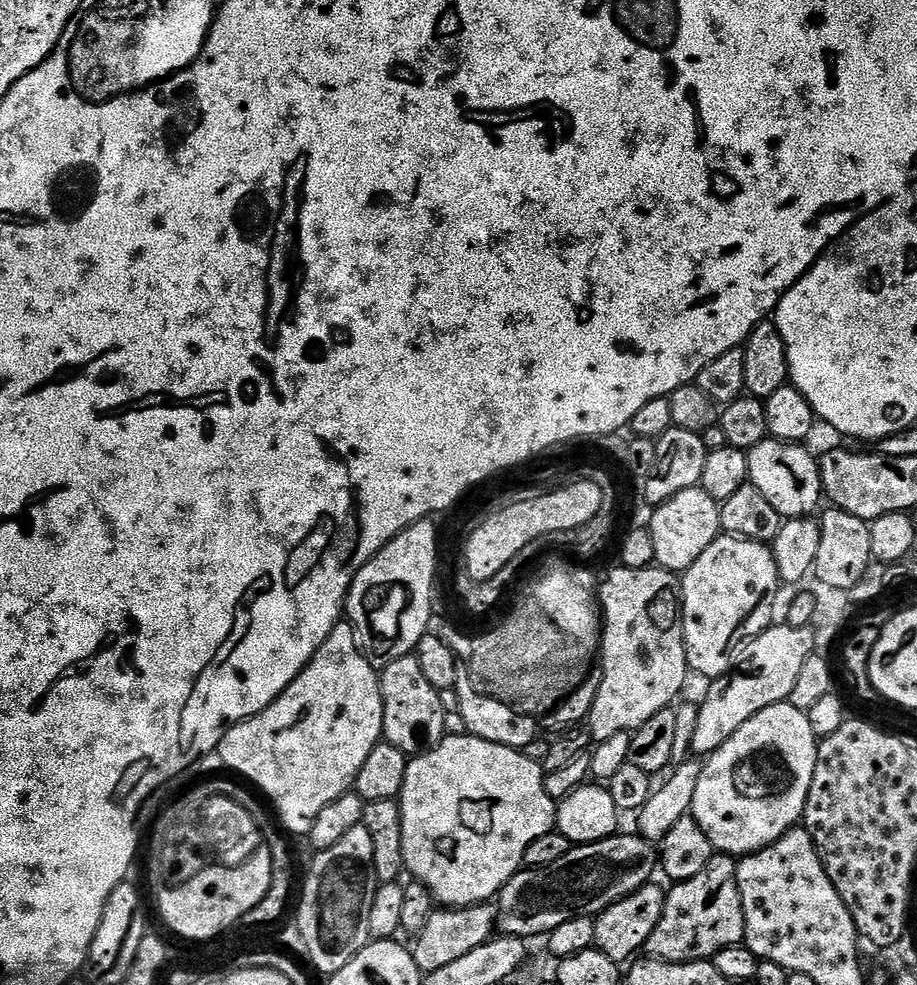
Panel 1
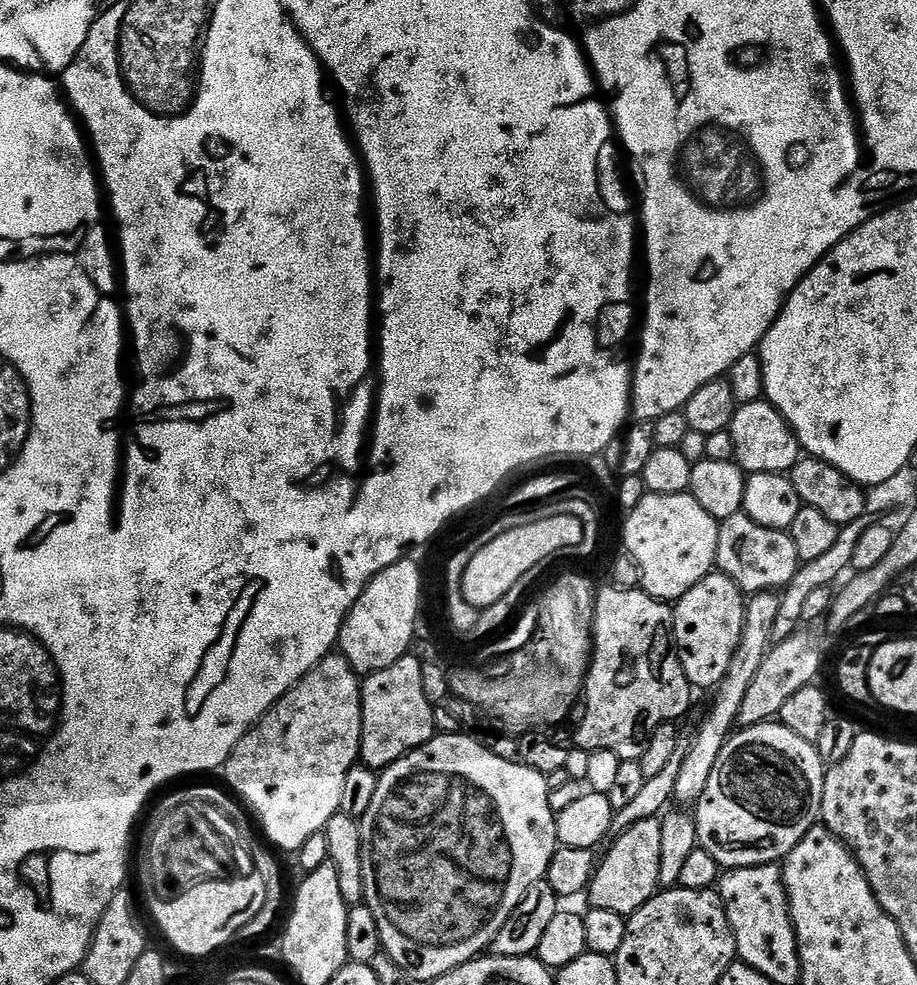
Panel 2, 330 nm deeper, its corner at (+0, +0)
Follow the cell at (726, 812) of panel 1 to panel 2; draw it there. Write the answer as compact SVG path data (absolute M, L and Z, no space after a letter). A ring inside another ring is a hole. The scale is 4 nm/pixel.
M769 722L767 724L755 724L749 728L740 728L733 731L732 735L722 746L722 754L718 754L718 762L714 762L714 770L710 770L710 780L706 782L706 788L702 790L699 800L695 801L694 819L696 824L696 838L699 847L704 848L716 860L716 863L725 869L733 868L753 868L759 864L774 864L783 861L784 857L798 846L798 842L814 827L817 827L822 810L822 790L824 789L824 774L826 765L820 759L820 752L815 743L806 738L798 738L794 730L790 730L779 722Z

